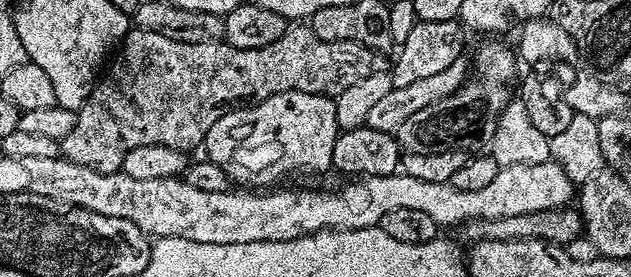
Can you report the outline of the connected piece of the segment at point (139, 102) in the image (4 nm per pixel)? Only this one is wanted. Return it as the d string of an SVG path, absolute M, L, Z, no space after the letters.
M307 23L292 24L285 35L269 43L269 47L252 49L238 49L225 39L205 43L177 43L177 39L157 35L157 31L131 27L123 36L113 60L96 80L91 94L76 112L73 131L65 135L61 153L66 160L81 167L102 173L117 173L122 170L125 155L129 155L133 147L149 147L149 143L157 143L184 151L192 151L198 145L200 148L207 140L209 127L213 127L221 115L236 107L264 101L285 91L320 93L334 99L360 79L369 79L369 75L374 73L386 73L388 69L389 61L384 54L376 53L361 43L317 39Z

